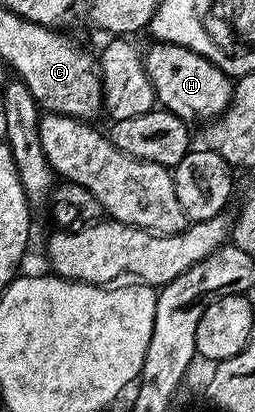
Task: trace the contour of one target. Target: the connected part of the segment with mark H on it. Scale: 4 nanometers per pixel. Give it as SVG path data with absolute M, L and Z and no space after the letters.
M156 40L145 49L143 66L149 75L156 102L182 121L194 123L198 117L214 119L227 109L227 104L231 101L232 78L209 58L191 51L187 45Z

